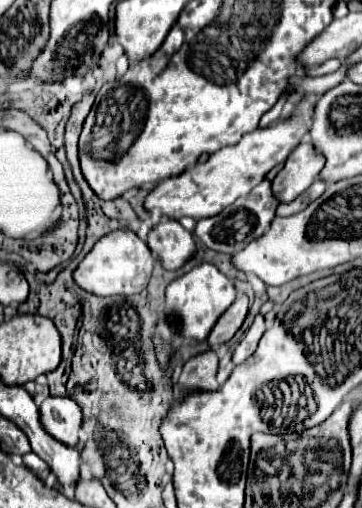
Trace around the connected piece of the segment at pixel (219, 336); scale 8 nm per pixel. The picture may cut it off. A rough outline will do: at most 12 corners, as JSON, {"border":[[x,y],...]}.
{"border":[[248,297],[228,307],[208,335],[210,347],[230,341],[240,329]]}

